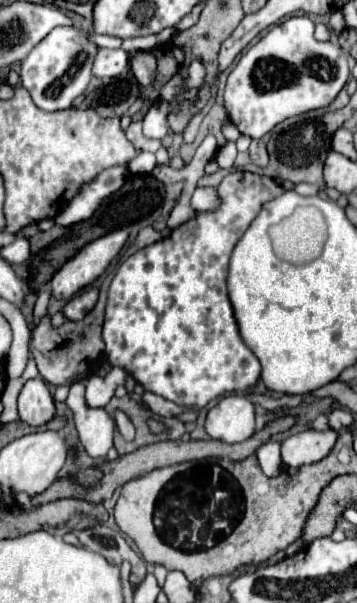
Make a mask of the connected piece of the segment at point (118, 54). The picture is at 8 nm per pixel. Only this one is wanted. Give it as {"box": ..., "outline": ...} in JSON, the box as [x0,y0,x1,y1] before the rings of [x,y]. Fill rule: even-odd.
{"box":[93,49,129,77],"outline":[[[97,49],[93,75],[95,77],[117,77],[129,67],[129,53],[123,49]]]}

